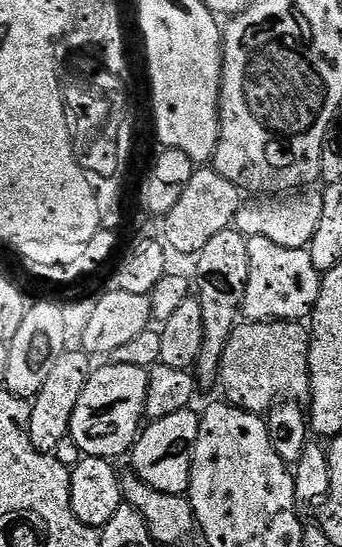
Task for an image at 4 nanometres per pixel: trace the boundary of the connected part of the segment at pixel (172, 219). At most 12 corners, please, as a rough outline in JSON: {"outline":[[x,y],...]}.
{"outline":[[214,166],[189,177],[162,220],[174,254],[199,256],[234,224],[241,192]]}

